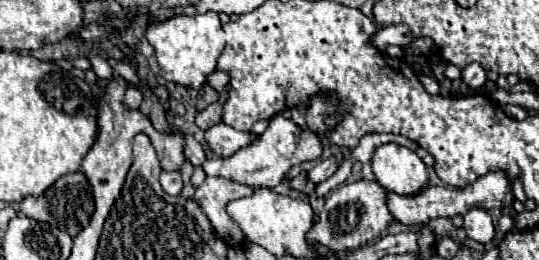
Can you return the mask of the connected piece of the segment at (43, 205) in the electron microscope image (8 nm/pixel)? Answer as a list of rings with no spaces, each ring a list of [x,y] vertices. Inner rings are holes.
[[[83,173],[63,175],[41,197],[27,197],[21,201],[21,213],[23,215],[27,215],[35,221],[41,221],[41,223],[51,223],[51,225],[59,227],[61,231],[67,231],[71,237],[79,235],[79,231],[83,227],[87,227],[93,211],[95,211],[95,201],[91,195],[91,185],[87,183],[87,177]]]

